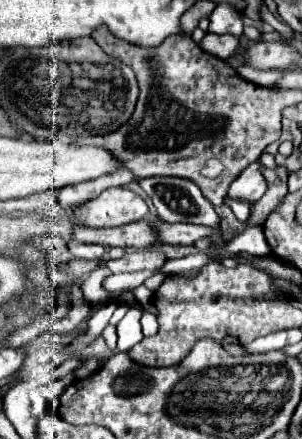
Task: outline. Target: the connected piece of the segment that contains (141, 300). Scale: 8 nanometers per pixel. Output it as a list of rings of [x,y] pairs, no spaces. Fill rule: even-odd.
[[[141,285],[133,290],[131,290],[135,301],[139,304],[142,311],[149,310],[149,304],[151,296],[153,297],[153,292]]]

